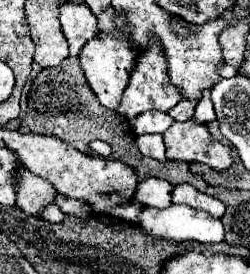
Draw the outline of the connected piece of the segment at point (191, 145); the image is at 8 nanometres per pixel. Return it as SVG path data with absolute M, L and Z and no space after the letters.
M191 119L185 123L173 123L163 133L163 139L167 147L167 159L171 161L199 161L217 171L225 171L233 165L231 147L217 141L205 125L197 125Z

